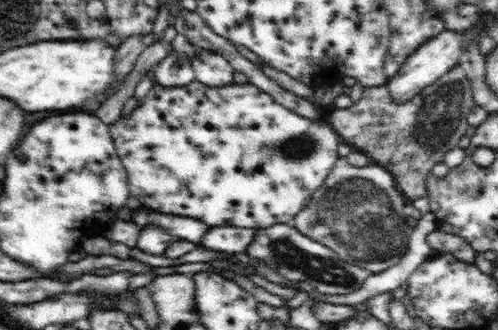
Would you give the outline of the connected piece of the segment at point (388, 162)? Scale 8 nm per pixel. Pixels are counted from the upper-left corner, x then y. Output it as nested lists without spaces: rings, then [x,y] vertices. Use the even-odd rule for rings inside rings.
[[[456,65],[442,78],[423,88],[415,97],[403,103],[396,103],[390,95],[388,85],[364,87],[362,96],[353,101],[348,108],[336,108],[330,114],[328,122],[338,136],[349,144],[353,150],[360,151],[372,159],[372,162],[389,171],[397,183],[397,187],[408,200],[413,203],[420,197],[427,197],[426,180],[432,174],[437,162],[444,161],[444,154],[452,148],[458,148],[458,143],[466,134],[468,128],[467,116],[475,106],[472,83],[464,69]]]

